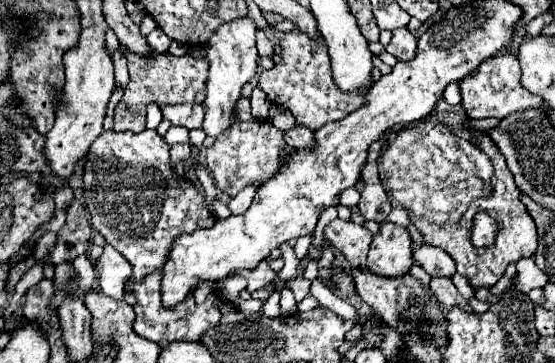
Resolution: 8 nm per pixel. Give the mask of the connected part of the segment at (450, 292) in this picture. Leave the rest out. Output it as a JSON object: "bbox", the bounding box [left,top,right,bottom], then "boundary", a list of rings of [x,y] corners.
{"bbox":[430,278,472,312],"boundary":[[[432,278],[432,280],[430,280],[430,290],[434,292],[434,296],[438,298],[438,302],[440,302],[444,308],[450,308],[450,306],[458,304],[458,306],[462,306],[464,310],[470,310],[470,312],[472,312],[468,300],[464,300],[464,298],[458,294],[458,290],[456,290],[456,286],[452,284],[450,278]]]}

